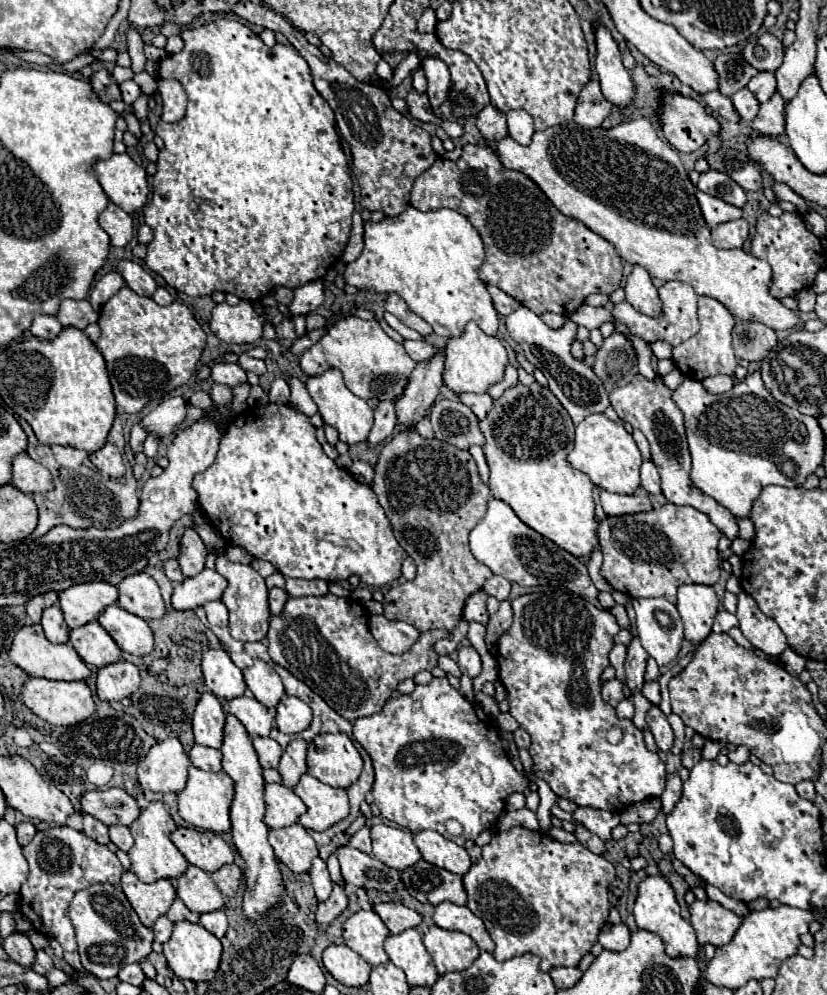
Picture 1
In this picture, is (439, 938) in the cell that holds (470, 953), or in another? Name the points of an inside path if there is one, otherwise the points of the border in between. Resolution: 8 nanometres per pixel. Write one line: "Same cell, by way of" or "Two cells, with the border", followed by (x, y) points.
Same cell, by way of (461, 950), (452, 943)

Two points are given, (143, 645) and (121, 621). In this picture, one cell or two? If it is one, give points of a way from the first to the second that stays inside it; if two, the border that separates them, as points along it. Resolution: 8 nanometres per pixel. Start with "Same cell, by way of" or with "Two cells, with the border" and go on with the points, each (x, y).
Same cell, by way of (134, 640)

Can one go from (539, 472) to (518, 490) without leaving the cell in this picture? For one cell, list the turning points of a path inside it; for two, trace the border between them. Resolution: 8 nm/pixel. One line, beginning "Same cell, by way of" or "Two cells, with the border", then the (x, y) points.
Same cell, by way of (521, 473)

